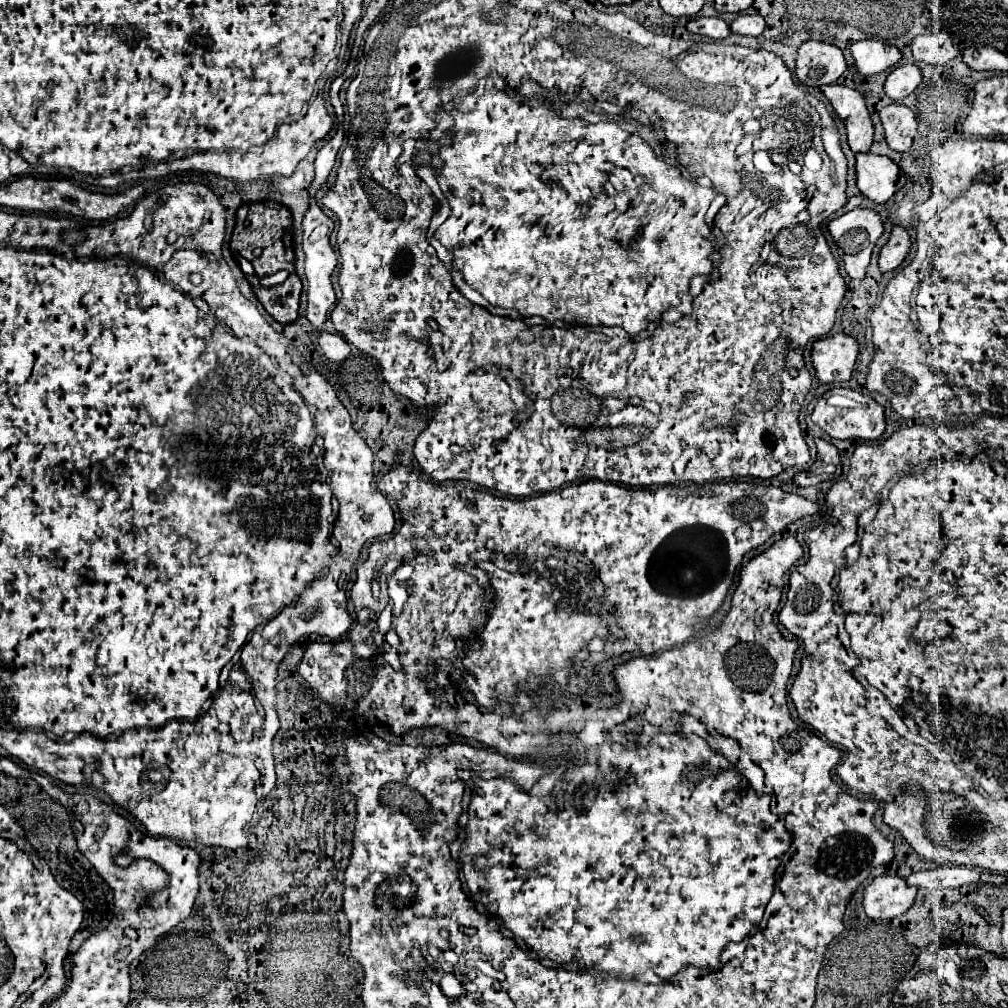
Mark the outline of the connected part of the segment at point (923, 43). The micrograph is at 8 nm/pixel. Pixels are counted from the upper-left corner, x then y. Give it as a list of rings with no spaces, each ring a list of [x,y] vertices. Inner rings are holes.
[[[945,32],[917,36],[913,40],[911,48],[913,48],[913,58],[915,60],[935,64],[935,66],[943,66],[957,56],[957,48],[953,46],[951,36],[945,34]]]

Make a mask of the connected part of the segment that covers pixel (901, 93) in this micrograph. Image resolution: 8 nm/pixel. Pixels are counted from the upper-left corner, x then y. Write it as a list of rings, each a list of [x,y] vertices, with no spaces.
[[[915,64],[897,66],[885,80],[885,94],[891,100],[903,100],[921,84],[921,70]]]

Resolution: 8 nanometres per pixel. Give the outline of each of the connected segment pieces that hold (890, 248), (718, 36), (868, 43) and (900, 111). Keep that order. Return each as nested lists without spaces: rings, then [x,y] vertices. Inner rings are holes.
[[[893,226],[891,238],[881,248],[881,254],[879,254],[879,268],[881,268],[881,272],[891,272],[897,266],[901,266],[901,262],[905,260],[909,248],[911,248],[911,238],[905,232],[905,228]]]
[[[691,18],[687,22],[687,30],[713,40],[723,40],[731,34],[731,28],[721,18]]]
[[[861,40],[851,48],[855,66],[863,76],[879,74],[901,60],[901,52],[895,46],[883,44],[879,40]]]
[[[889,104],[881,108],[879,116],[885,128],[885,140],[889,148],[897,152],[909,150],[913,136],[917,134],[917,118],[913,110],[905,104]]]

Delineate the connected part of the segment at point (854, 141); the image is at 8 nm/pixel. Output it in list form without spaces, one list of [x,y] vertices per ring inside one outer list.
[[[845,84],[821,86],[821,92],[827,96],[837,116],[845,122],[849,148],[853,152],[869,152],[873,142],[873,124],[863,96]]]

